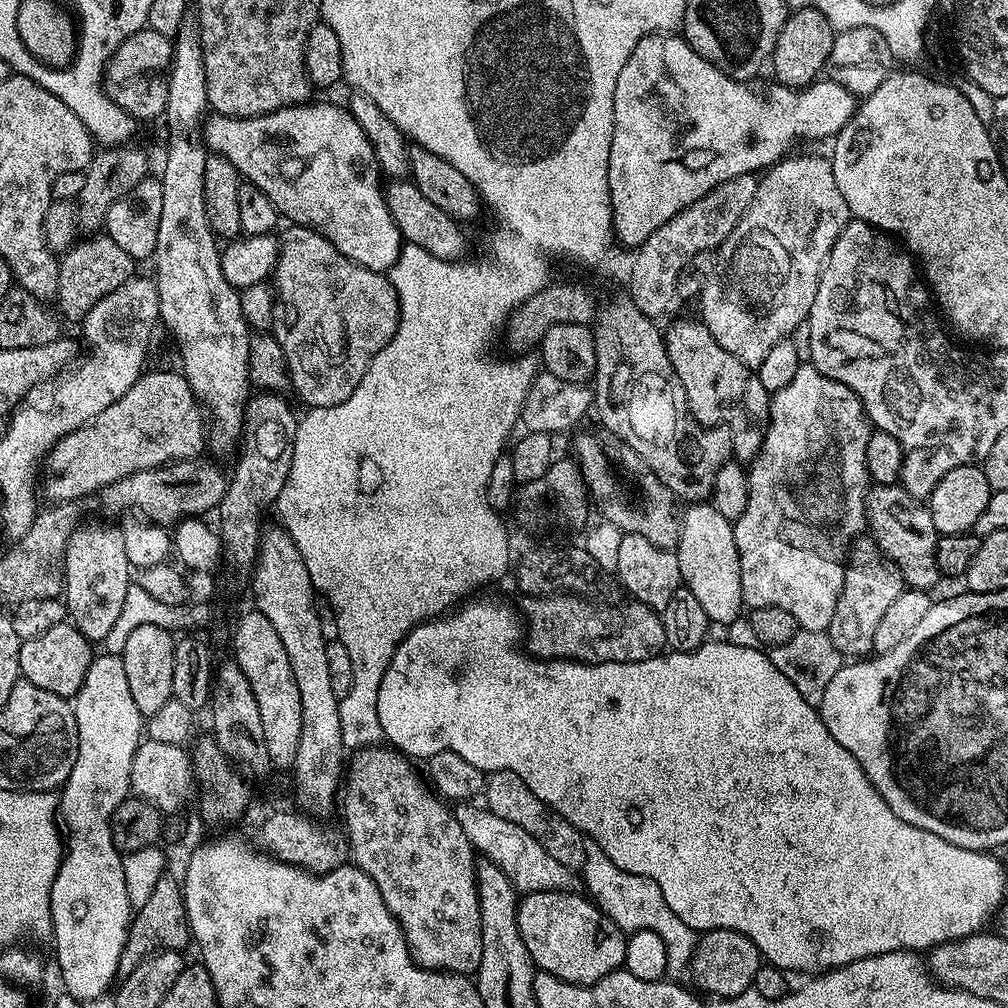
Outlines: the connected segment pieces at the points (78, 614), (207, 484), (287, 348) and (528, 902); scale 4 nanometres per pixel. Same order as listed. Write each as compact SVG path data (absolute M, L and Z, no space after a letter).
M104 524L77 527L68 539L62 563L65 609L71 623L89 643L103 642L120 615L126 590L132 583L132 567L126 558L123 531Z
M204 459L173 460L170 464L118 478L118 482L100 489L100 504L112 516L120 516L131 508L137 508L158 526L175 526L189 518L207 517L207 512L215 513L219 509L228 489L229 477L215 464L215 459Z
M288 226L279 245L280 254L270 277L276 297L270 331L286 354L291 391L296 391L309 409L338 406L354 394L374 354L394 338L400 321L400 299L385 273L355 264L313 228Z
M529 892L520 900L518 930L533 965L568 984L589 985L624 968L628 941L623 930L587 895L570 892Z

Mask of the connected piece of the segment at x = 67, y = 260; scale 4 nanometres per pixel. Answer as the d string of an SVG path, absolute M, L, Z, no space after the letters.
M96 234L84 239L73 244L63 253L60 260L60 277L55 303L60 304L58 312L65 321L83 321L84 315L98 301L106 298L106 294L118 290L118 286L133 279L135 272L132 271L138 268L137 261L132 260L130 254L126 254L126 250L122 250L122 246L118 246L118 242L111 240L107 234Z

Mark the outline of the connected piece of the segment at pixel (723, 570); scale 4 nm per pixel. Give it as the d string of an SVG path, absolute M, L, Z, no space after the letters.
M711 502L689 503L682 512L680 541L676 543L674 551L683 587L698 598L702 610L706 610L708 621L721 626L737 623L746 605L742 598L742 574L738 546L734 542L733 521L722 518Z

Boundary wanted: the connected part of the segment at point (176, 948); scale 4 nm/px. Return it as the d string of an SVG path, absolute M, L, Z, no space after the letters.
M171 874L162 875L150 898L146 898L146 902L135 909L122 958L118 958L116 975L120 978L128 976L134 966L141 964L147 956L153 956L156 952L180 952L187 944L190 944L190 933L188 911L184 909L184 889L177 877L175 880Z

